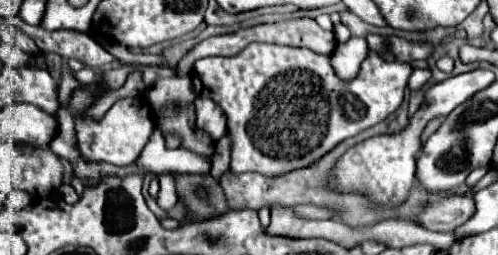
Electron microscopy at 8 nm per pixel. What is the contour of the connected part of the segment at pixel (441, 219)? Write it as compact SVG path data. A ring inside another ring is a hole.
M451 196L437 202L429 202L427 208L417 216L425 228L435 232L451 232L453 228L465 224L475 212L473 196Z

